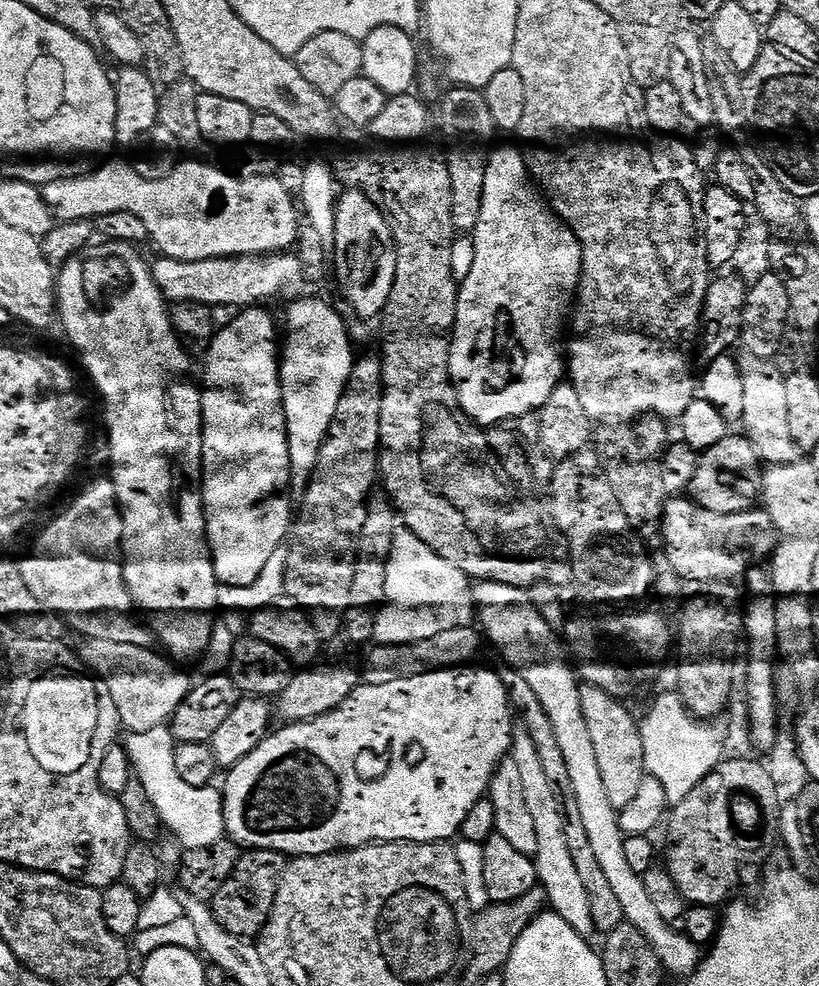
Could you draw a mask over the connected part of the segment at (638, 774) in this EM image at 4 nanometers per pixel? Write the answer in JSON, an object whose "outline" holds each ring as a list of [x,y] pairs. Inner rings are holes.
{"outline":[[[584,684],[580,689],[580,698],[582,715],[586,718],[586,727],[591,741],[594,742],[598,770],[602,772],[602,783],[606,786],[610,806],[618,810],[630,806],[630,801],[638,794],[646,775],[640,720],[632,717],[631,710],[624,705],[624,702],[606,694],[606,690],[598,690],[596,686]]]}

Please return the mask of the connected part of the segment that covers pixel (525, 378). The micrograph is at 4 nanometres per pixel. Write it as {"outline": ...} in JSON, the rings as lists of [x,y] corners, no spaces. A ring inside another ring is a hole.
{"outline":[[[493,147],[488,153],[486,166],[486,190],[482,190],[482,215],[478,218],[478,226],[472,236],[474,242],[474,267],[458,288],[456,303],[456,329],[452,331],[452,349],[450,350],[450,375],[452,384],[458,394],[458,402],[464,413],[481,426],[495,426],[512,422],[515,416],[524,416],[527,412],[539,413],[540,408],[554,394],[554,390],[566,376],[566,352],[560,348],[560,339],[566,336],[566,321],[574,308],[574,297],[580,291],[580,275],[582,274],[582,248],[574,230],[557,216],[556,212],[542,195],[539,187],[528,175],[528,167],[524,161],[524,153],[519,147]]]}

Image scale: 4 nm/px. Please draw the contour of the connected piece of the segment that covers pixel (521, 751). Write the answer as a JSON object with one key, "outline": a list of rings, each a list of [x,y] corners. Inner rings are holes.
{"outline":[[[513,731],[510,759],[514,762],[514,766],[518,766],[526,797],[526,806],[534,818],[534,827],[538,838],[538,850],[534,857],[536,879],[539,887],[543,888],[544,893],[548,896],[548,908],[557,912],[562,918],[562,922],[566,922],[580,936],[591,937],[596,932],[596,927],[594,918],[590,915],[590,897],[586,895],[586,889],[584,889],[578,870],[574,867],[574,858],[570,854],[564,837],[564,819],[562,810],[558,806],[558,798],[554,798],[554,790],[550,786],[550,781],[546,779],[538,750],[535,749],[534,742],[531,741],[528,732]]]}

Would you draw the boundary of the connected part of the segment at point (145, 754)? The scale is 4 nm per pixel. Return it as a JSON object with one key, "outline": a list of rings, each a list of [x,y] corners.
{"outline":[[[159,724],[154,726],[154,730],[128,732],[126,738],[128,760],[132,764],[134,777],[142,782],[143,789],[149,794],[163,827],[177,836],[175,839],[179,847],[187,850],[198,846],[214,846],[214,842],[225,839],[224,797],[221,789],[216,786],[190,786],[178,778],[178,770],[172,764],[174,741],[171,727]]]}

